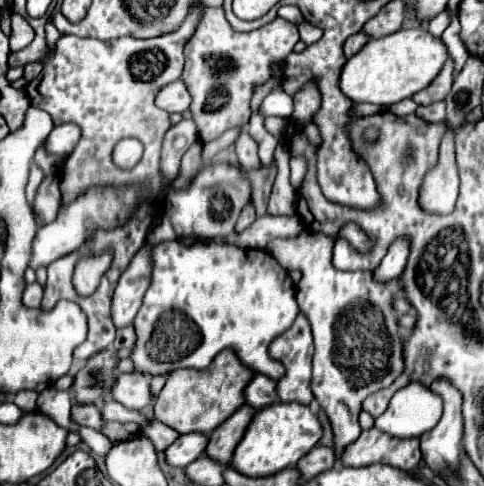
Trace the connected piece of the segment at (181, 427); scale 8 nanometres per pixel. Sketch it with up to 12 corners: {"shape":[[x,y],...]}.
{"shape":[[221,351],[203,371],[173,371],[155,419],[209,435],[245,403],[253,377]]}

